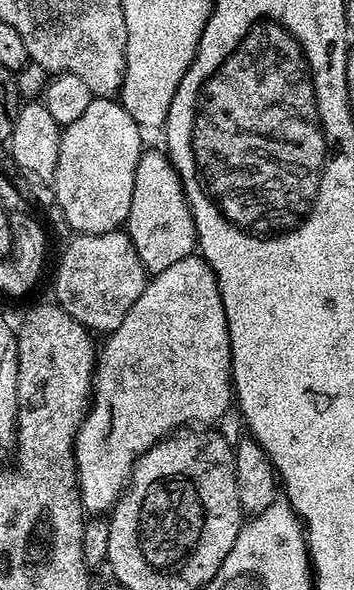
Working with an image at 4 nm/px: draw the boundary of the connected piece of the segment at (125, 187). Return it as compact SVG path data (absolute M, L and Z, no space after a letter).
M108 96L93 97L81 117L62 128L59 136L57 169L51 189L55 191L56 208L63 214L68 228L78 234L100 235L118 230L127 220L132 205L133 177L143 152L142 128L130 117L123 104Z

